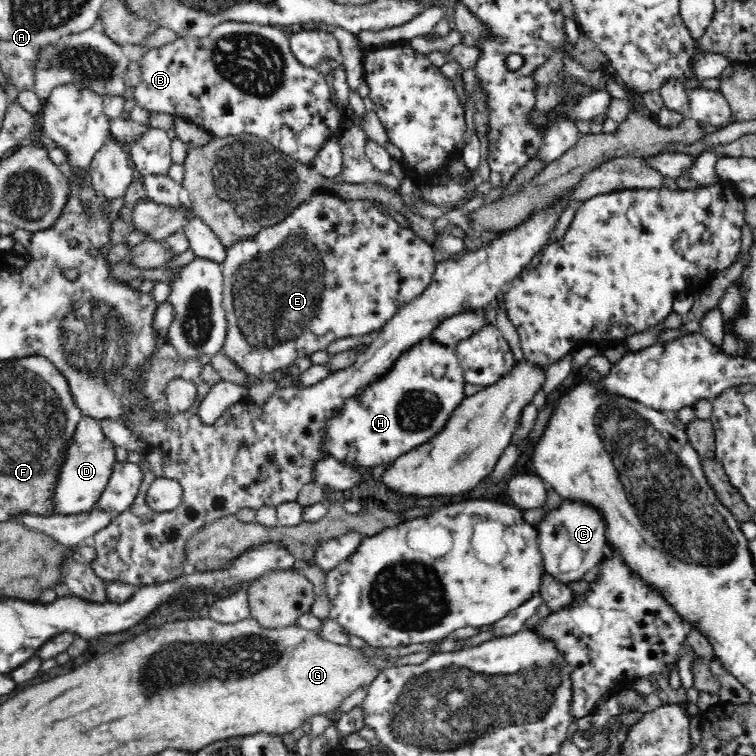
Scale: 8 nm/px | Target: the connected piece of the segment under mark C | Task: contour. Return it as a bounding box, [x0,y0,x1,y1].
[537,500,606,585]

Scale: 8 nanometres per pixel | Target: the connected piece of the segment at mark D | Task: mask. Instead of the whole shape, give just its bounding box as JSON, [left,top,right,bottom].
[50,414,116,515]

